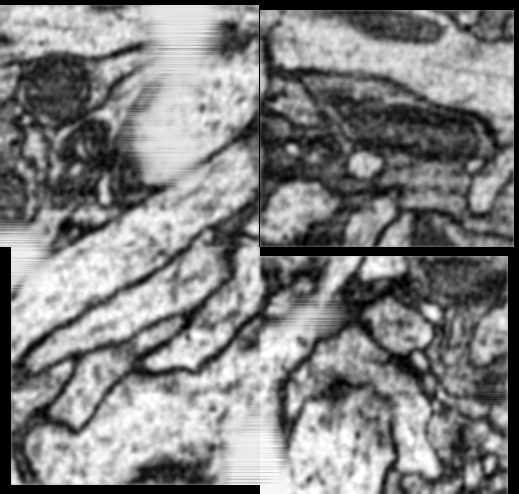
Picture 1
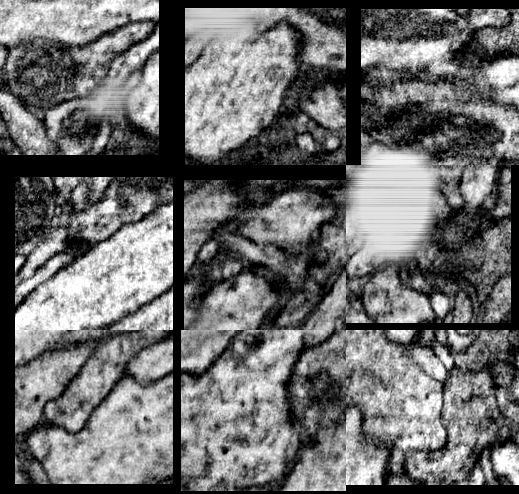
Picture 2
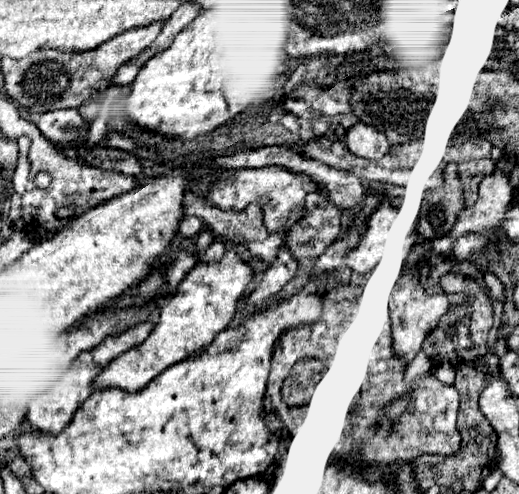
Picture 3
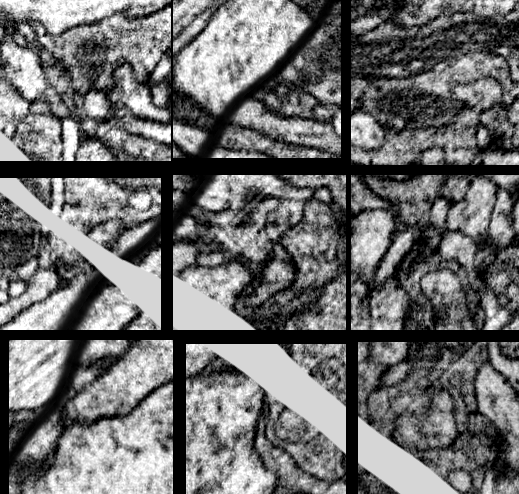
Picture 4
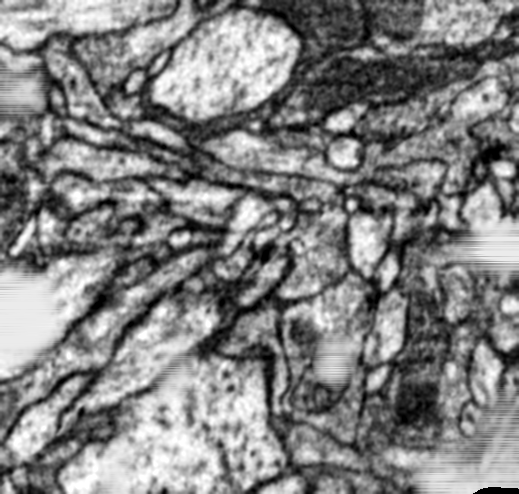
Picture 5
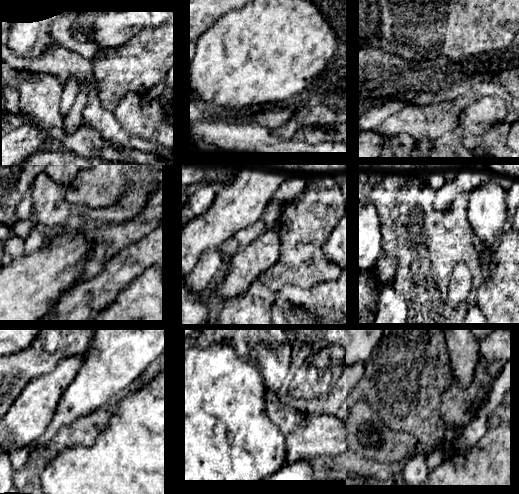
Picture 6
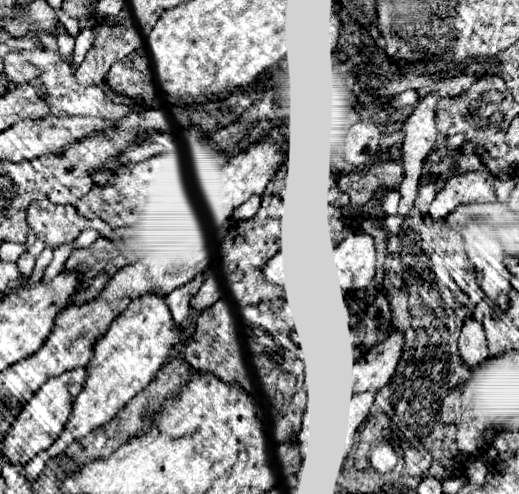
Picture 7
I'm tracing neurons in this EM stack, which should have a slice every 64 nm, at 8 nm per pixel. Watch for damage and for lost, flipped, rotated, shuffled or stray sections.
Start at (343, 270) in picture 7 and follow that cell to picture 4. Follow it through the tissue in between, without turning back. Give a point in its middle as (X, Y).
(371, 234)

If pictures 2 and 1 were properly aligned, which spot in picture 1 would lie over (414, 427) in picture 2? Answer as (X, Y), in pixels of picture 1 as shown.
(403, 446)

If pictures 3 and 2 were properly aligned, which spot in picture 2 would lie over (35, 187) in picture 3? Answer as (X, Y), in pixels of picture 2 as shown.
(78, 202)

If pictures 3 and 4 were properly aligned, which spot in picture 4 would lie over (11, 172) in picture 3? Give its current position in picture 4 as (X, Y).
(43, 188)

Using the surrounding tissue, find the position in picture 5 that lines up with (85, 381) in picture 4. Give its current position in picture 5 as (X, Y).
(92, 381)

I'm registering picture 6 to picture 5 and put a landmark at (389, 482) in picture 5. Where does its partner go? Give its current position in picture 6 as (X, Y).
(369, 475)

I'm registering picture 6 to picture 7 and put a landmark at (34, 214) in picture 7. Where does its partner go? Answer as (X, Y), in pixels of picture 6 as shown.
(31, 192)

